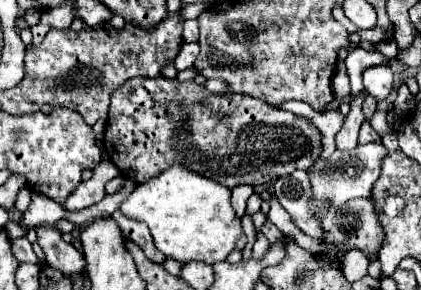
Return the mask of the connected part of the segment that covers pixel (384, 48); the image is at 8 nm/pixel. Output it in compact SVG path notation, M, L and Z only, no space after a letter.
M387 39L387 41L379 41L379 43L373 43L373 49L387 55L387 57L395 57L397 55L397 43L393 39Z

